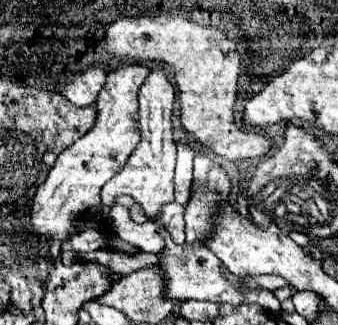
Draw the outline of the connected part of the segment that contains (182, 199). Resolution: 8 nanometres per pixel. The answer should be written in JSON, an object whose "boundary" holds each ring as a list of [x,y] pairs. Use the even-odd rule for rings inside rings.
{"boundary":[[[177,145],[177,167],[175,167],[175,201],[187,205],[191,197],[191,179],[193,179],[193,151],[189,145]]]}

